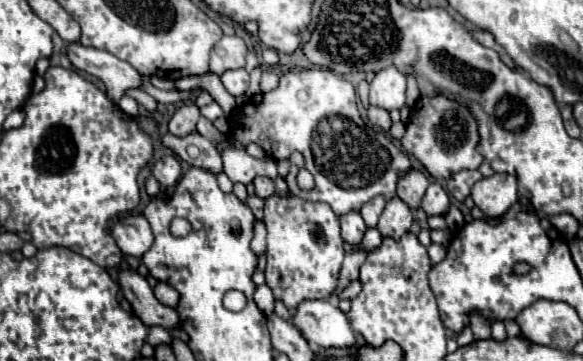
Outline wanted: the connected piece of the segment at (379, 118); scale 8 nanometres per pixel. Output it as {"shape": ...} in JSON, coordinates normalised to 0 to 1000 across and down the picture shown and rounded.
{"shape":[[[633,294],[630,321],[633,321],[636,343],[643,343],[643,349],[650,349],[657,360],[667,360],[671,355],[671,327],[667,327],[667,310],[664,305],[647,299],[647,294]]]}

